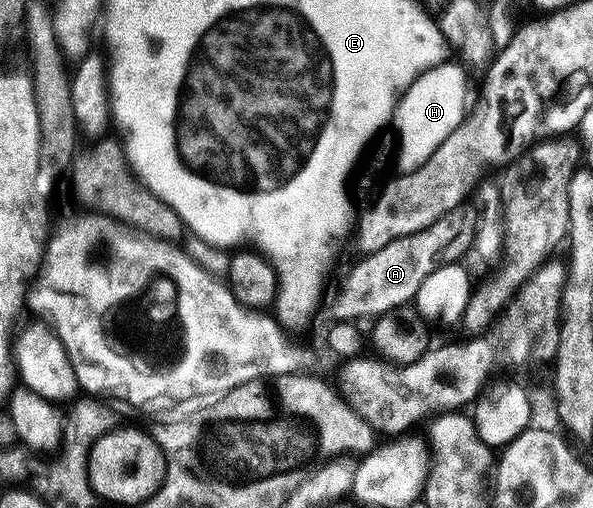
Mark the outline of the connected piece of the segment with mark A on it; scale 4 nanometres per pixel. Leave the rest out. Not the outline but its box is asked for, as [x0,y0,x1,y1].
[331,206,480,321]

